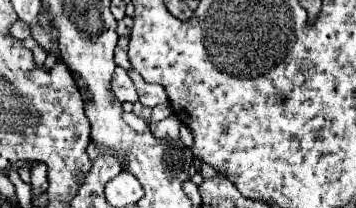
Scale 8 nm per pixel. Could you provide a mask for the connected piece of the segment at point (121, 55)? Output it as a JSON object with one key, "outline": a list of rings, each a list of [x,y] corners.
{"outline":[[[121,37],[115,49],[115,63],[123,69],[131,69],[131,63],[127,61],[127,37]]]}

